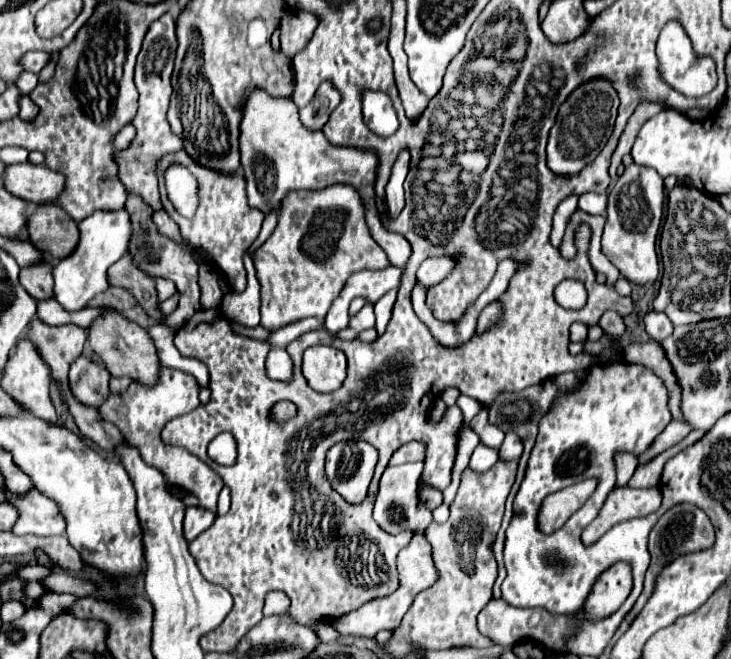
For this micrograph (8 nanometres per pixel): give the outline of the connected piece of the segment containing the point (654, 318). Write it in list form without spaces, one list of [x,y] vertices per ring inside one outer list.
[[[648,311],[646,317],[644,317],[644,325],[646,325],[646,333],[658,343],[662,339],[666,339],[674,329],[674,325],[668,319],[668,315],[666,313],[658,313],[658,311]]]

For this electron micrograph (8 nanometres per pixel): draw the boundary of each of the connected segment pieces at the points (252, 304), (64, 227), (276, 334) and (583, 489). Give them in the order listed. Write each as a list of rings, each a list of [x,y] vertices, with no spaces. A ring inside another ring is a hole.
[[[246,251],[243,258],[248,287],[244,293],[226,295],[222,301],[222,313],[224,313],[224,317],[228,317],[236,323],[242,323],[246,327],[258,327],[260,325],[260,285],[256,279],[256,271],[254,271],[250,253]]]
[[[44,203],[42,223],[30,225],[26,229],[30,243],[38,251],[50,253],[54,259],[68,257],[78,243],[76,223],[56,203]]]
[[[314,317],[288,323],[276,331],[270,331],[270,337],[266,343],[270,345],[268,357],[266,357],[266,371],[272,379],[288,381],[292,377],[292,361],[286,351],[286,343],[292,343],[298,339],[304,331],[312,331],[320,328],[318,320]]]
[[[586,479],[580,485],[576,483],[558,493],[548,495],[540,507],[540,519],[538,519],[540,531],[552,534],[558,527],[562,527],[570,519],[570,515],[586,503],[586,499],[594,493],[594,489],[596,481]]]

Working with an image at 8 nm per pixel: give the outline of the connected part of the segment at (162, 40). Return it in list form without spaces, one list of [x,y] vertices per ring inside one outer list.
[[[164,13],[160,19],[156,19],[142,43],[142,49],[138,53],[136,61],[136,73],[134,83],[140,93],[138,99],[138,113],[132,119],[132,125],[136,129],[136,137],[124,151],[116,151],[116,165],[118,165],[118,179],[124,183],[128,195],[140,195],[144,203],[148,203],[154,211],[160,211],[160,195],[158,195],[158,179],[154,175],[154,159],[160,159],[164,153],[174,153],[182,149],[182,139],[172,133],[166,111],[168,101],[172,95],[170,75],[174,67],[174,55],[176,55],[176,33],[174,33],[174,17],[172,13]]]

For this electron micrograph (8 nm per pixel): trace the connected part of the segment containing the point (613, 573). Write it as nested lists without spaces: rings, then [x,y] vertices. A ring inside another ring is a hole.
[[[616,563],[604,575],[598,577],[594,583],[588,601],[586,601],[586,613],[588,617],[602,619],[612,615],[628,597],[632,591],[632,573],[628,563]]]

